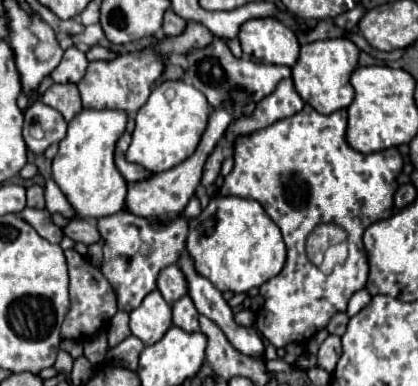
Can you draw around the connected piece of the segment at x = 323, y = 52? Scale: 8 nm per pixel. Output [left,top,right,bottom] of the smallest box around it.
[292,39,358,113]

